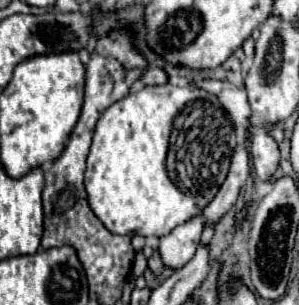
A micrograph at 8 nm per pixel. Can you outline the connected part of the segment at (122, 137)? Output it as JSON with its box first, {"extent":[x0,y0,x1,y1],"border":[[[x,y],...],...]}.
{"extent":[86,83,234,237],"border":[[[170,83],[146,85],[108,107],[96,123],[86,167],[88,203],[112,233],[164,237],[176,225],[200,213],[214,199],[218,187],[226,179],[234,147],[234,123],[218,103],[216,95],[202,91],[196,85],[182,89]]]}

